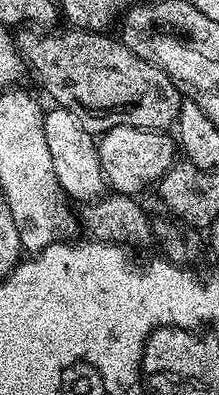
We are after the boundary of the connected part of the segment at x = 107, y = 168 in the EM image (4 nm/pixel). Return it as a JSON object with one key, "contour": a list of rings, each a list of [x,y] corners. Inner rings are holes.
{"contour":[[[113,128],[101,135],[97,148],[99,164],[106,186],[116,195],[138,196],[143,183],[158,184],[163,173],[177,159],[177,143],[163,131],[146,131],[137,128]]]}

